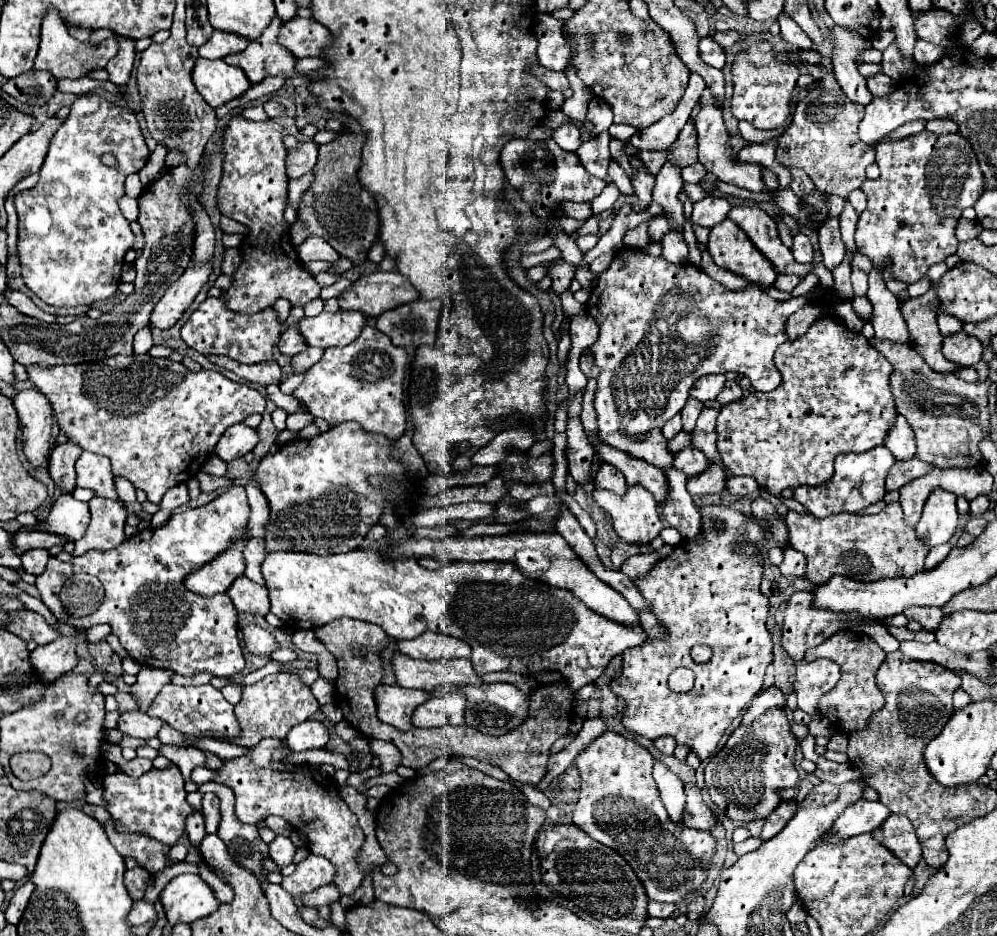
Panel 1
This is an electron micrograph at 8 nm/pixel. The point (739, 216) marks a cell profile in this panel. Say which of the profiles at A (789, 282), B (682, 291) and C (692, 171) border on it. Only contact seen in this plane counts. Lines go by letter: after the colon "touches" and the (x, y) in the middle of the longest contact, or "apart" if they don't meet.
A: touches (791, 273)
B: apart
C: apart

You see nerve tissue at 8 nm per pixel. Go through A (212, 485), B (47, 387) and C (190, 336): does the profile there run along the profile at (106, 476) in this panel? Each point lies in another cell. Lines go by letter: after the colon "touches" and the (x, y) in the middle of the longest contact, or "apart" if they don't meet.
A: apart
B: touches (105, 457)
C: apart

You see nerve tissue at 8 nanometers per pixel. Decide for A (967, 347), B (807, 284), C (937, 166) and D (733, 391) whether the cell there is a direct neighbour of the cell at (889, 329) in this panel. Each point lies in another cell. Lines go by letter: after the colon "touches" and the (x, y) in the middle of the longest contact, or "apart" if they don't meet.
A: apart
B: apart
C: touches (882, 272)
D: apart

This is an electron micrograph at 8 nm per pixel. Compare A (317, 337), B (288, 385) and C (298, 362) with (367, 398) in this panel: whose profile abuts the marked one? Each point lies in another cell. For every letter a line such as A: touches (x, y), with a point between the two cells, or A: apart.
A: touches (350, 341)
B: touches (300, 383)
C: touches (316, 361)

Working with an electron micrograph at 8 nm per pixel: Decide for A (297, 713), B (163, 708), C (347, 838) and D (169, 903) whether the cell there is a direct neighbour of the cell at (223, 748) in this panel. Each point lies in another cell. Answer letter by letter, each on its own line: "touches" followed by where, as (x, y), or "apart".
A: touches (241, 745)
B: touches (226, 740)
C: touches (238, 757)
D: apart

